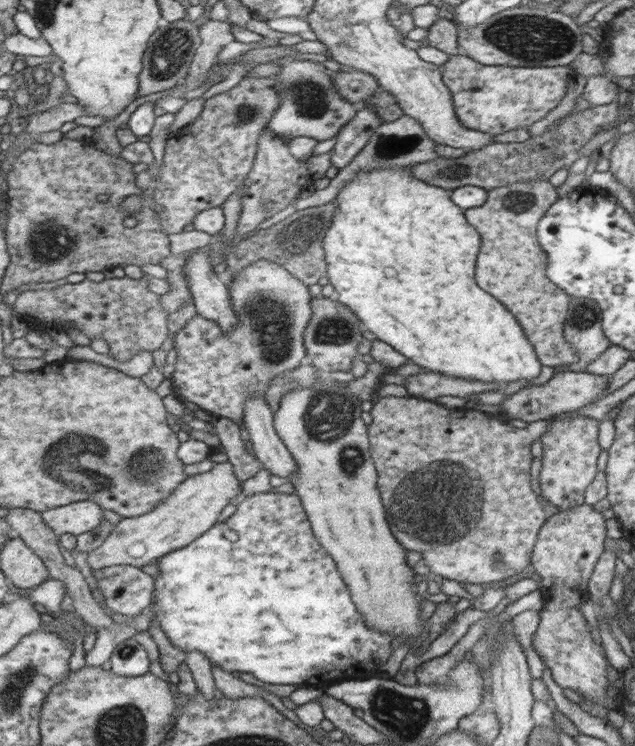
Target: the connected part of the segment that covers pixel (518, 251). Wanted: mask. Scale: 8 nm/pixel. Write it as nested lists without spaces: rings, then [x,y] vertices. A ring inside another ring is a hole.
[[[549,180],[520,181],[487,193],[488,198],[483,206],[465,210],[466,220],[482,236],[482,248],[476,262],[476,284],[488,290],[488,294],[492,294],[490,286],[496,286],[496,298],[508,310],[512,308],[510,312],[518,318],[526,338],[532,342],[535,354],[545,367],[576,365],[577,351],[566,342],[562,330],[570,298],[546,278],[546,252],[536,240],[538,222],[552,203],[560,198],[556,187]],[[546,332],[552,332],[548,342],[544,336]]]

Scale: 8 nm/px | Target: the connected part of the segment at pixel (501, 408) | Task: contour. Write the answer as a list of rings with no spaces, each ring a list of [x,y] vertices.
[[[585,370],[560,371],[552,375],[542,385],[528,385],[515,392],[510,398],[504,399],[500,404],[473,403],[469,407],[487,414],[493,412],[507,414],[510,418],[518,418],[531,423],[537,420],[546,420],[562,413],[572,413],[576,409],[582,409],[594,401],[598,401],[603,396],[604,389],[608,387],[608,381],[610,381],[610,376],[598,376],[598,374],[590,374]]]

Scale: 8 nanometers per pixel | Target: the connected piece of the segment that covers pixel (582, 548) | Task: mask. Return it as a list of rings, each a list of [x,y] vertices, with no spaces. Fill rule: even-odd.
[[[582,503],[572,509],[560,511],[550,515],[544,525],[540,527],[534,550],[532,551],[531,565],[542,577],[539,590],[545,598],[543,607],[540,610],[540,623],[534,633],[532,641],[533,648],[541,658],[542,662],[550,668],[552,678],[562,689],[579,691],[588,703],[606,704],[606,696],[609,691],[608,684],[608,659],[605,650],[592,638],[590,625],[584,614],[580,611],[582,602],[588,600],[588,579],[590,578],[594,565],[598,558],[605,551],[604,542],[606,539],[606,519],[604,515],[595,510],[594,507]]]

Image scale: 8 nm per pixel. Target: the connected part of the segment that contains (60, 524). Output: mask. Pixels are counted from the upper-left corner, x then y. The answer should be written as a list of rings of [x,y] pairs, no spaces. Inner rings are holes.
[[[78,501],[41,512],[43,521],[57,535],[90,532],[100,524],[103,507],[92,501]]]

